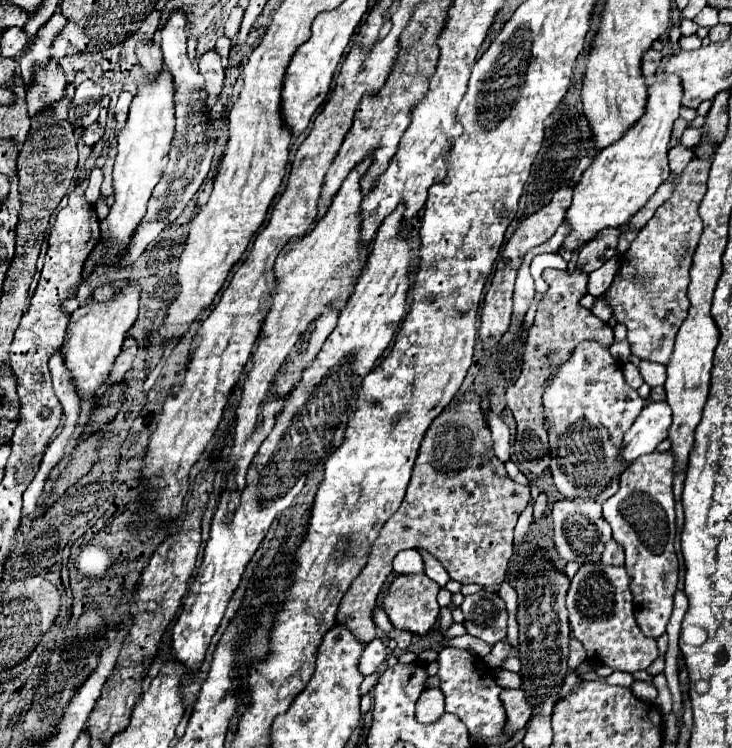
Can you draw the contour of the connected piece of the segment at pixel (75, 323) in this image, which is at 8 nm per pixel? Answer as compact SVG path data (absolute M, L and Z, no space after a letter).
M126 286L122 288L122 294L114 296L106 304L88 302L86 306L80 306L72 312L60 352L80 400L96 398L102 384L108 380L110 368L120 354L122 342L138 316L138 294L140 290L136 286Z

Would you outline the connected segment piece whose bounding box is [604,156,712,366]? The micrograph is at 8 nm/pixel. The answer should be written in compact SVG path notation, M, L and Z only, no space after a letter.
M694 156L686 172L678 176L676 188L650 222L638 230L634 244L620 256L620 270L604 294L606 304L612 308L612 318L628 328L628 342L632 354L640 360L668 364L672 358L674 338L680 324L688 316L688 272L692 256L702 236L702 218L698 206L706 194L706 180L712 158Z

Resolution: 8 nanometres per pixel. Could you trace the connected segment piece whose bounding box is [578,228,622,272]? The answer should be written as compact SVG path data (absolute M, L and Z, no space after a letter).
M610 228L610 232L602 232L602 236L594 236L590 244L584 244L578 256L578 268L586 272L600 268L608 258L616 254L616 244L620 234L622 234L620 228Z

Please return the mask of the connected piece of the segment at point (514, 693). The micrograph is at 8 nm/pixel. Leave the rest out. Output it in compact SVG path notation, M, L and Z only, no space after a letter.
M504 690L502 692L502 702L506 708L506 732L516 732L528 724L532 718L532 708L530 702L526 700L526 694L522 690Z

